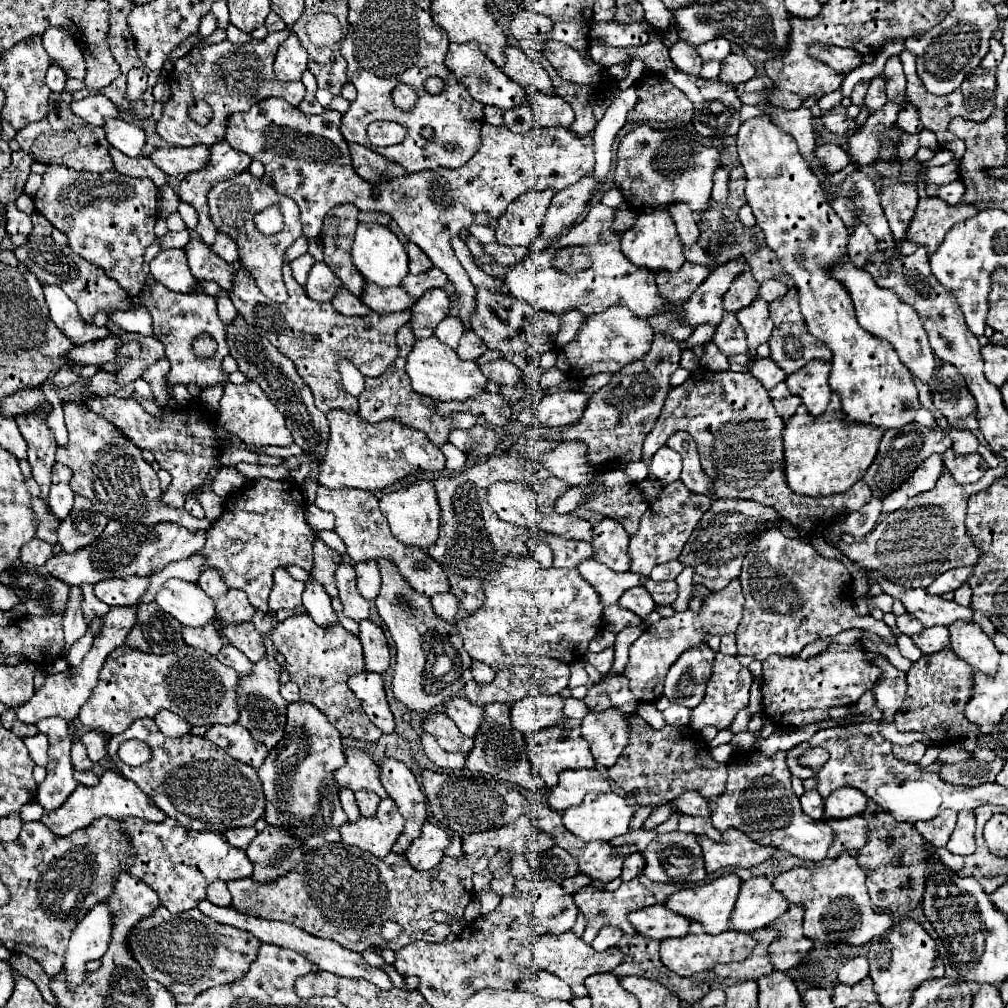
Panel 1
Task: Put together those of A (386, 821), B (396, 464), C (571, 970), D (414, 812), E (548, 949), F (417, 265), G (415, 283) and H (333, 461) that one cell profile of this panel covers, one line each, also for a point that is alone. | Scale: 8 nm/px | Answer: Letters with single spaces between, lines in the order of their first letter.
A
B H
C E
D
F
G

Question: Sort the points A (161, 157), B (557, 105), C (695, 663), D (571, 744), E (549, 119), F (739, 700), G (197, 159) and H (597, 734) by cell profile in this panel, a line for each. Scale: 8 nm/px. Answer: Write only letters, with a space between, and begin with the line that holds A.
A G
B E
C
D
F
H

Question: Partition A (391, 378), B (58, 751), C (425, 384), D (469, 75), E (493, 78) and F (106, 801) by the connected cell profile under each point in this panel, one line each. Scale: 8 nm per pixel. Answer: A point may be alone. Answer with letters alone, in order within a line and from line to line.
A
B
C
D E
F

